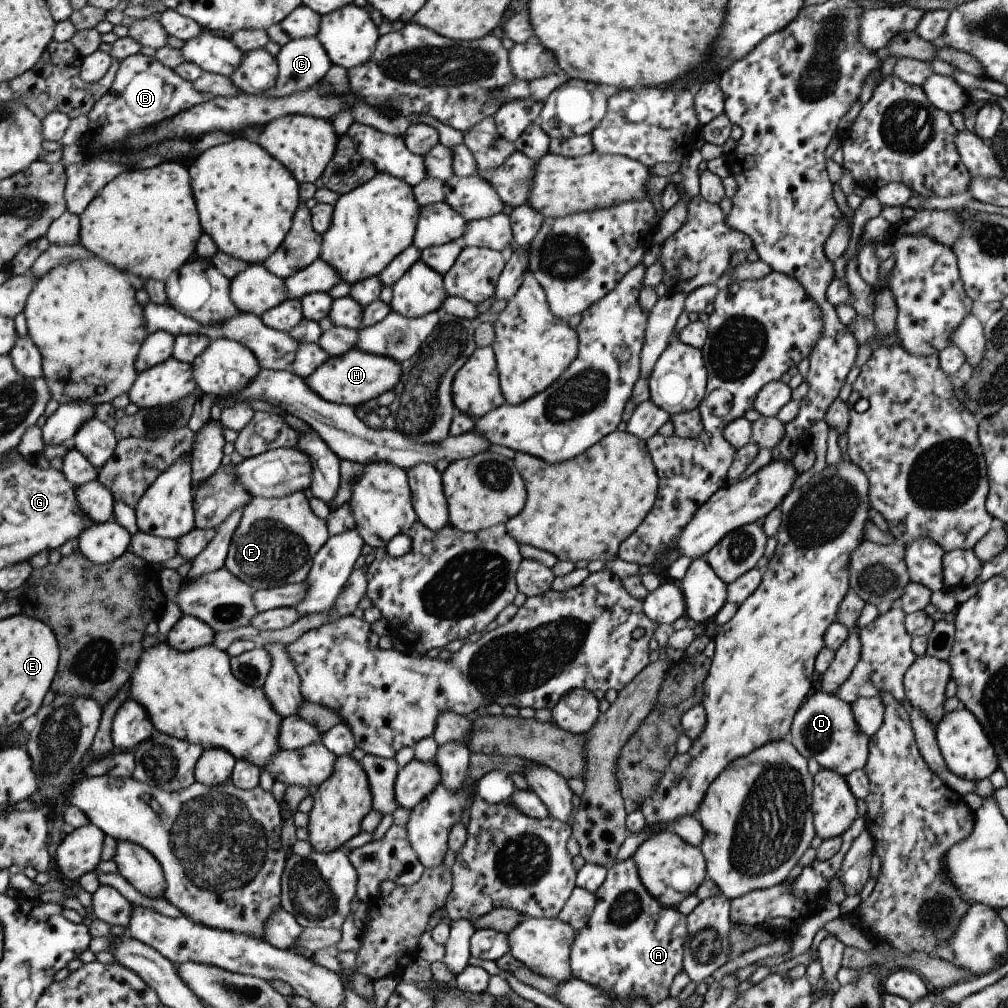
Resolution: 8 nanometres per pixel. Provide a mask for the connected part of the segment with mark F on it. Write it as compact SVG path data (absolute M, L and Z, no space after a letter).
M303 491L281 498L252 497L242 508L239 524L231 535L224 567L254 591L270 589L287 583L300 583L308 575L315 553L324 545L328 536L325 520L319 519L311 512L308 498L303 495Z

